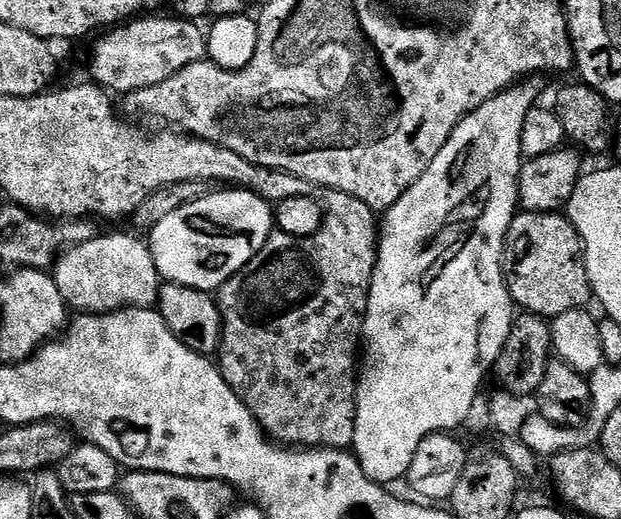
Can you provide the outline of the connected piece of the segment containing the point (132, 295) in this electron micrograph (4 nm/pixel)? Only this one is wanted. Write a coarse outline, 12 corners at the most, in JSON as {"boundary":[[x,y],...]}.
{"boundary":[[104,234],[54,263],[85,314],[152,308],[162,279],[147,241]]}

